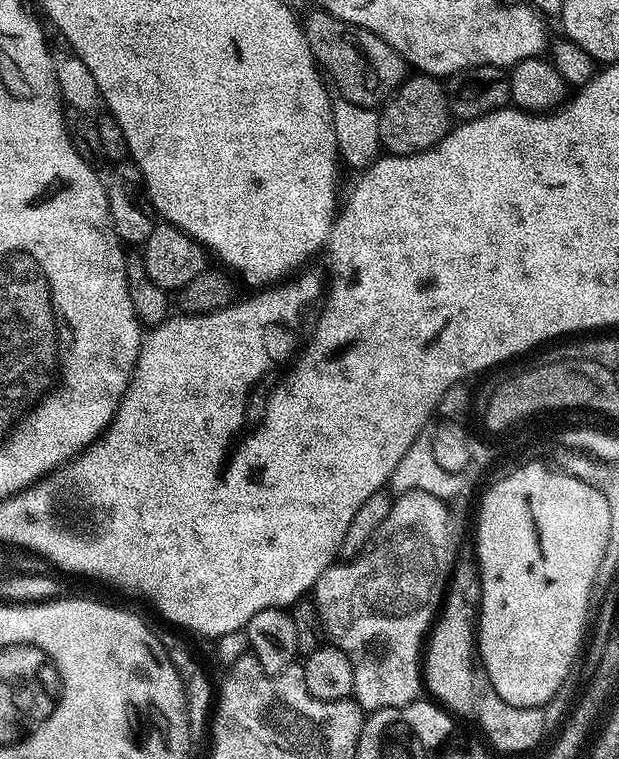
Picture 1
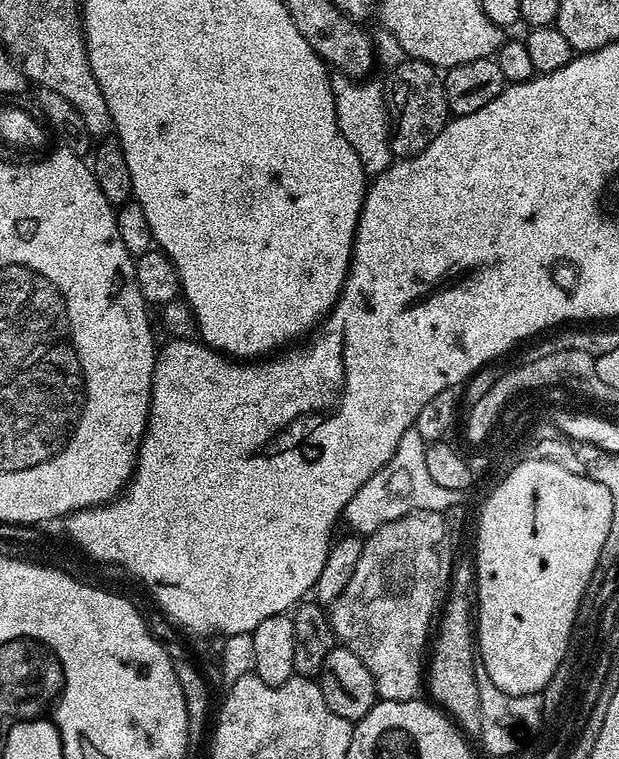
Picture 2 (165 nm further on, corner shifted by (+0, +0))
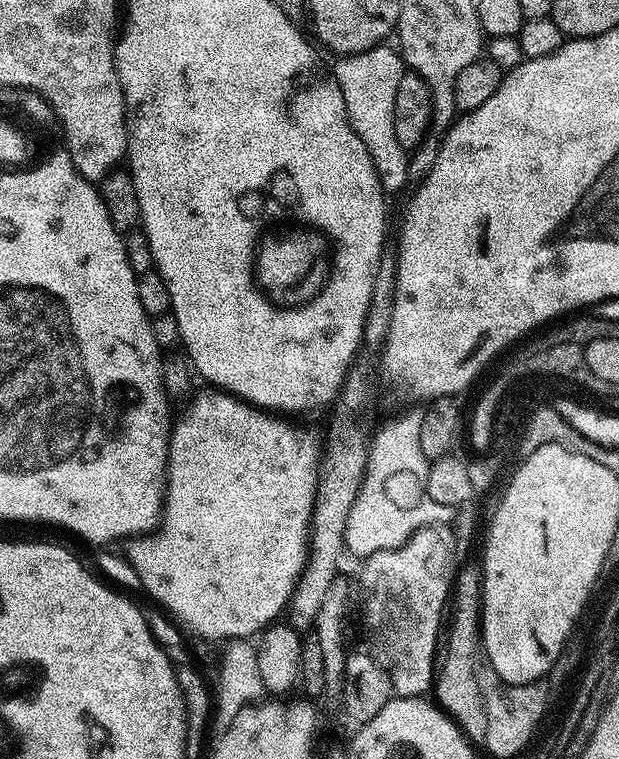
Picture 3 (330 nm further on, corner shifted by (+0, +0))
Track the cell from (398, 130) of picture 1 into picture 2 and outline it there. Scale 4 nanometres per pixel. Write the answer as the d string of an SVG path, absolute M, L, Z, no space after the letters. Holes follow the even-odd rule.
M401 59L401 64L384 84L384 104L388 107L388 141L393 157L416 156L443 130L450 119L444 81L437 68L425 60Z

